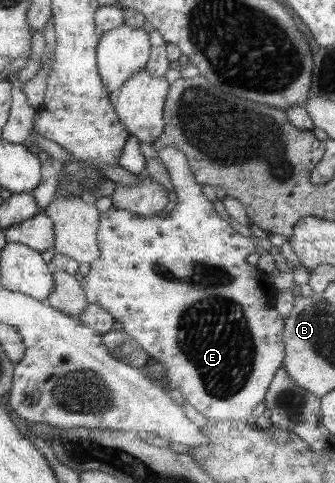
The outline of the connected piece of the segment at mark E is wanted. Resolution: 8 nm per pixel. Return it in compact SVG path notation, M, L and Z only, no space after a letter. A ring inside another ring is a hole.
M169 144L158 151L158 157L162 165L166 168L169 179L177 195L175 207L166 219L162 218L140 218L127 210L117 210L110 207L106 212L100 213L99 227L97 227L98 247L100 248L99 260L90 264L90 271L80 279L80 286L87 296L88 303L98 305L104 309L114 321L121 323L122 332L132 337L146 352L151 359L161 362L168 371L168 383L173 390L181 393L185 402L189 403L197 413L200 413L210 421L237 421L246 419L251 415L257 403L263 401L267 386L275 373L275 370L283 363L284 343L283 330L284 320L275 313L273 309L274 295L276 288L271 285L267 277L261 277L258 269L253 269L251 265L245 263L245 257L253 253L253 243L251 238L243 237L235 233L211 207L211 203L201 195L201 187L196 182L186 155L175 145Z

